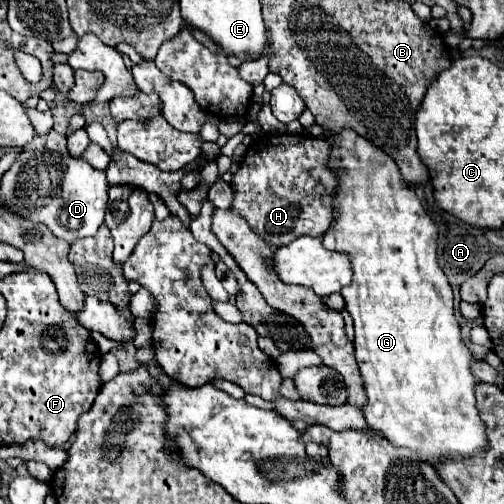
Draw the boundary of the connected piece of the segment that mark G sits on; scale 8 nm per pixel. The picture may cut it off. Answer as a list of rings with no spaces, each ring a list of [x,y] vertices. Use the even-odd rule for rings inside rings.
[[[350,128],[324,138],[332,146],[328,168],[336,172],[338,186],[332,200],[334,218],[322,236],[322,246],[348,254],[354,270],[352,284],[340,294],[354,318],[356,360],[368,396],[368,404],[362,408],[364,416],[392,444],[416,450],[426,462],[444,454],[472,456],[486,448],[488,442],[476,410],[476,378],[470,372],[472,352],[460,338],[460,324],[452,308],[452,288],[436,260],[438,226],[424,212],[414,188],[406,184],[396,162],[386,152]]]

